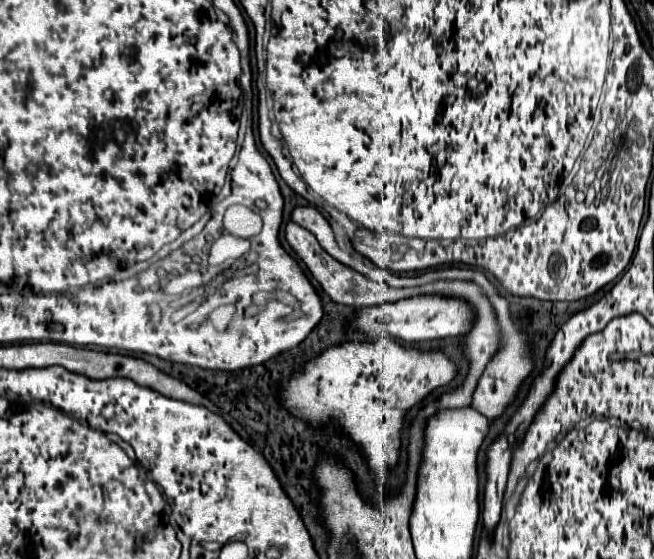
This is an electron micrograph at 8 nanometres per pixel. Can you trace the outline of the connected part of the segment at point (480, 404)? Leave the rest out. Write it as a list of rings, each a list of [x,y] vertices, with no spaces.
[[[436,269],[436,271],[426,271],[426,273],[422,273],[422,275],[416,275],[416,277],[394,275],[394,273],[390,273],[390,271],[384,273],[384,281],[386,281],[390,287],[416,287],[416,285],[432,283],[432,281],[438,281],[438,279],[472,281],[472,283],[476,283],[478,287],[484,289],[486,297],[490,299],[490,303],[492,303],[492,307],[494,307],[494,313],[496,313],[496,319],[498,319],[498,325],[500,325],[500,345],[502,345],[502,347],[490,357],[490,361],[488,361],[488,365],[486,365],[482,377],[478,379],[478,387],[476,387],[474,395],[472,395],[472,403],[470,403],[472,409],[480,411],[480,413],[486,415],[488,419],[494,419],[494,417],[498,417],[498,415],[504,411],[504,407],[514,399],[514,395],[516,395],[516,391],[518,391],[518,387],[520,387],[520,383],[522,383],[522,381],[530,375],[530,371],[532,371],[532,359],[530,359],[530,355],[528,355],[530,347],[528,347],[528,343],[526,343],[526,335],[524,335],[524,331],[520,331],[520,329],[514,325],[514,321],[512,321],[512,317],[510,317],[510,311],[508,311],[506,299],[500,297],[500,293],[496,291],[496,287],[494,287],[494,285],[488,281],[488,277],[486,277],[482,271],[478,271],[478,269]]]

